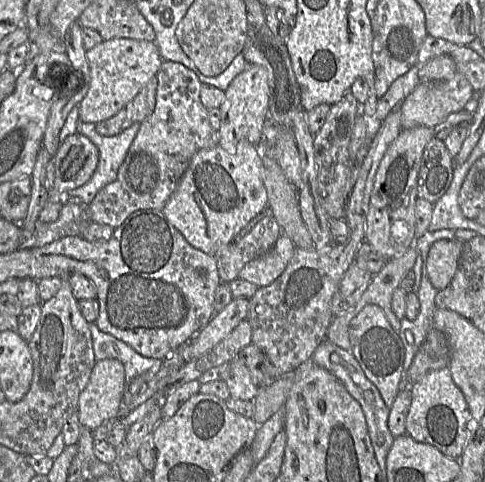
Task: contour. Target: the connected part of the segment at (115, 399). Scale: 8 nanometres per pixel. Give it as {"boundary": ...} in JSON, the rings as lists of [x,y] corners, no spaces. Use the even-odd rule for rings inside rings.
{"boundary":[[[103,359],[93,367],[89,382],[79,397],[77,412],[81,427],[91,431],[117,416],[123,406],[125,370],[118,359]]]}

